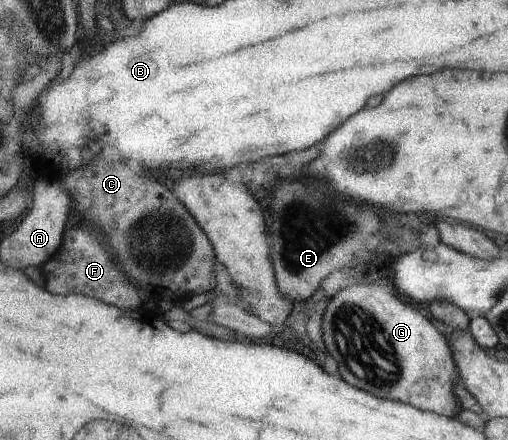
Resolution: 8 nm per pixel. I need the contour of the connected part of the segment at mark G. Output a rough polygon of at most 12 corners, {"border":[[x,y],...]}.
{"border":[[392,286],[330,299],[348,383],[458,418],[451,345]]}

